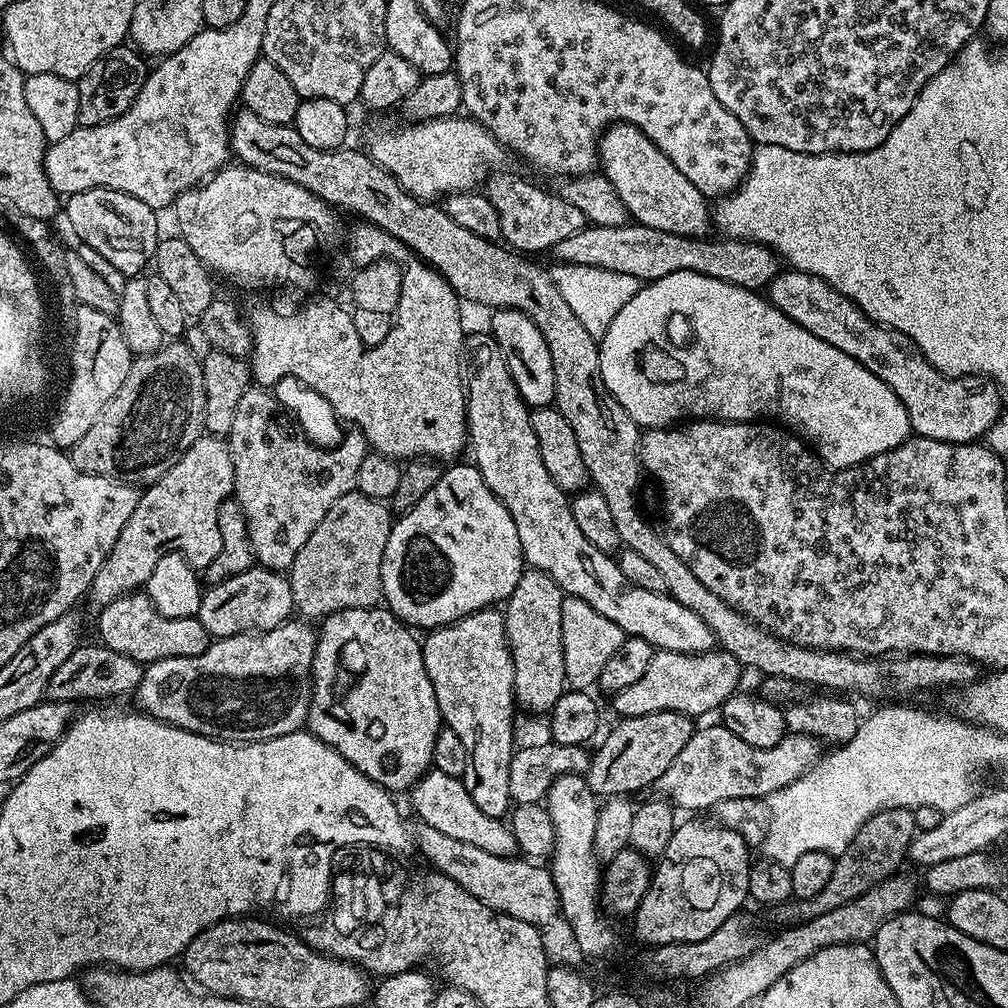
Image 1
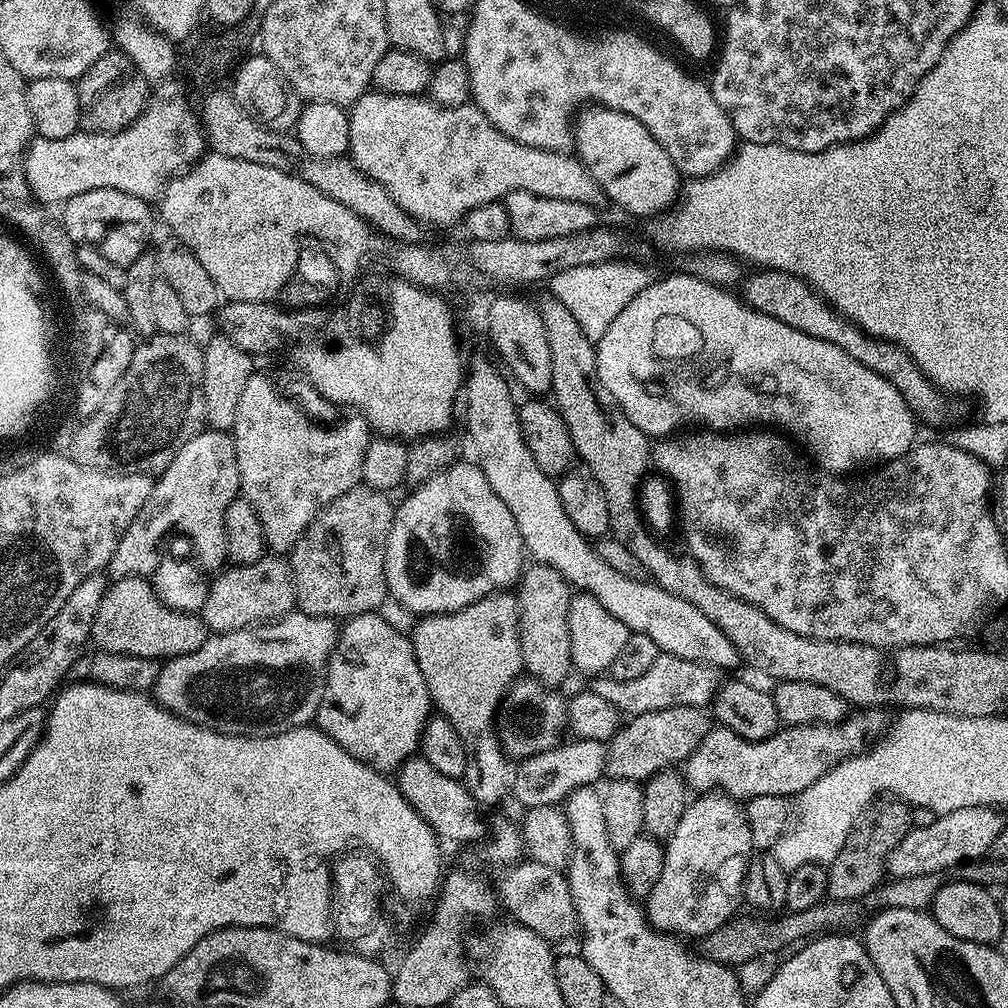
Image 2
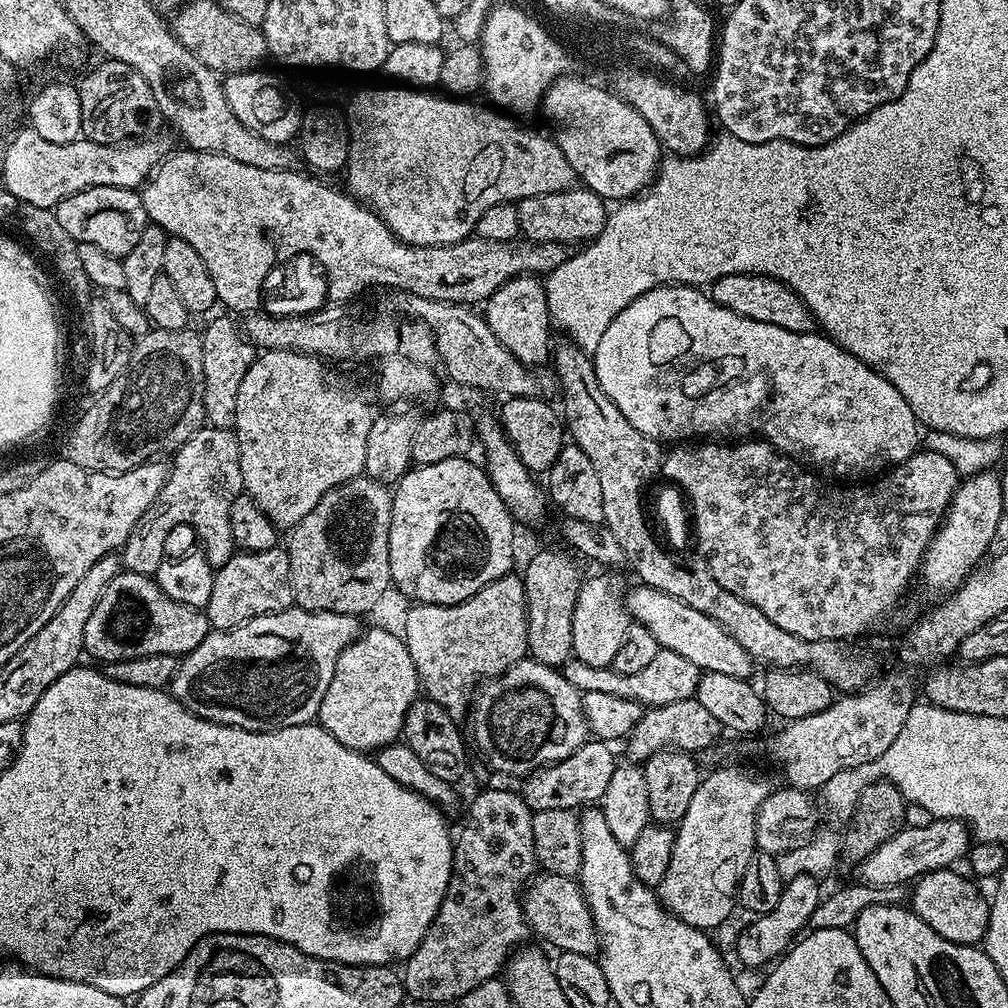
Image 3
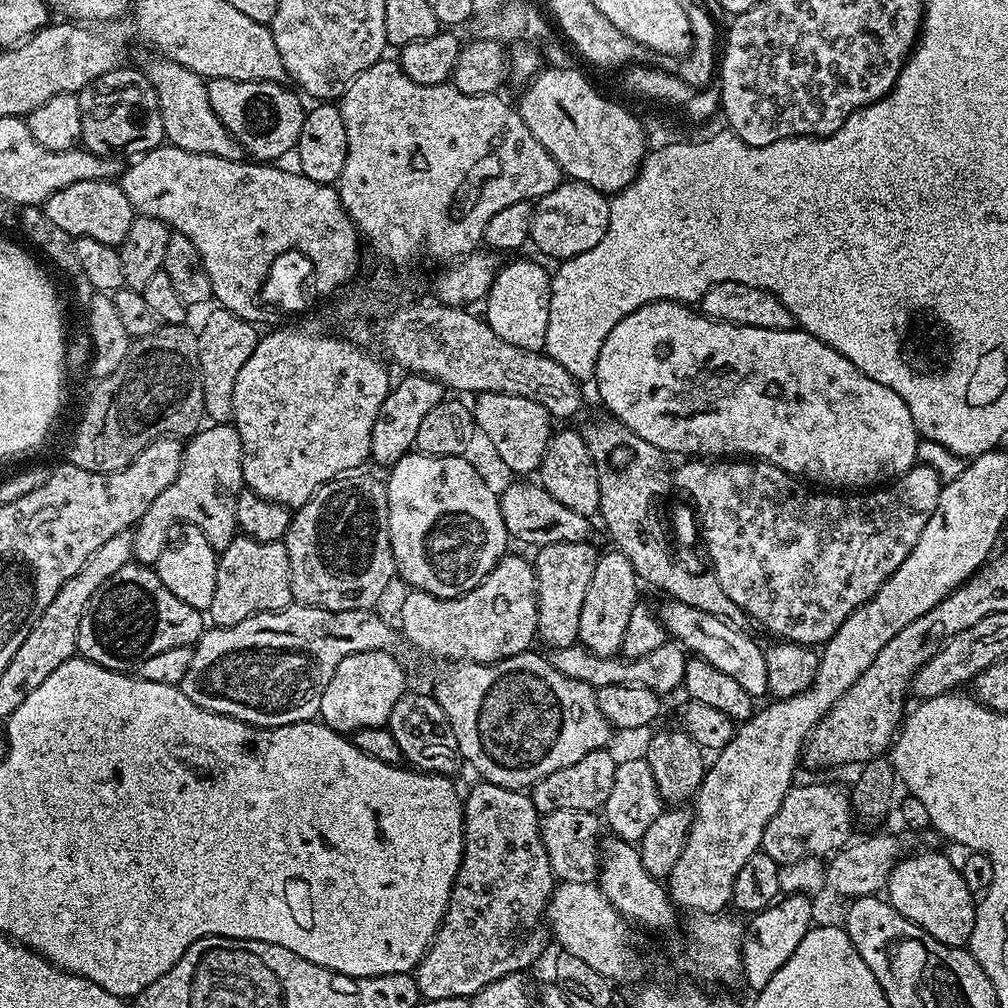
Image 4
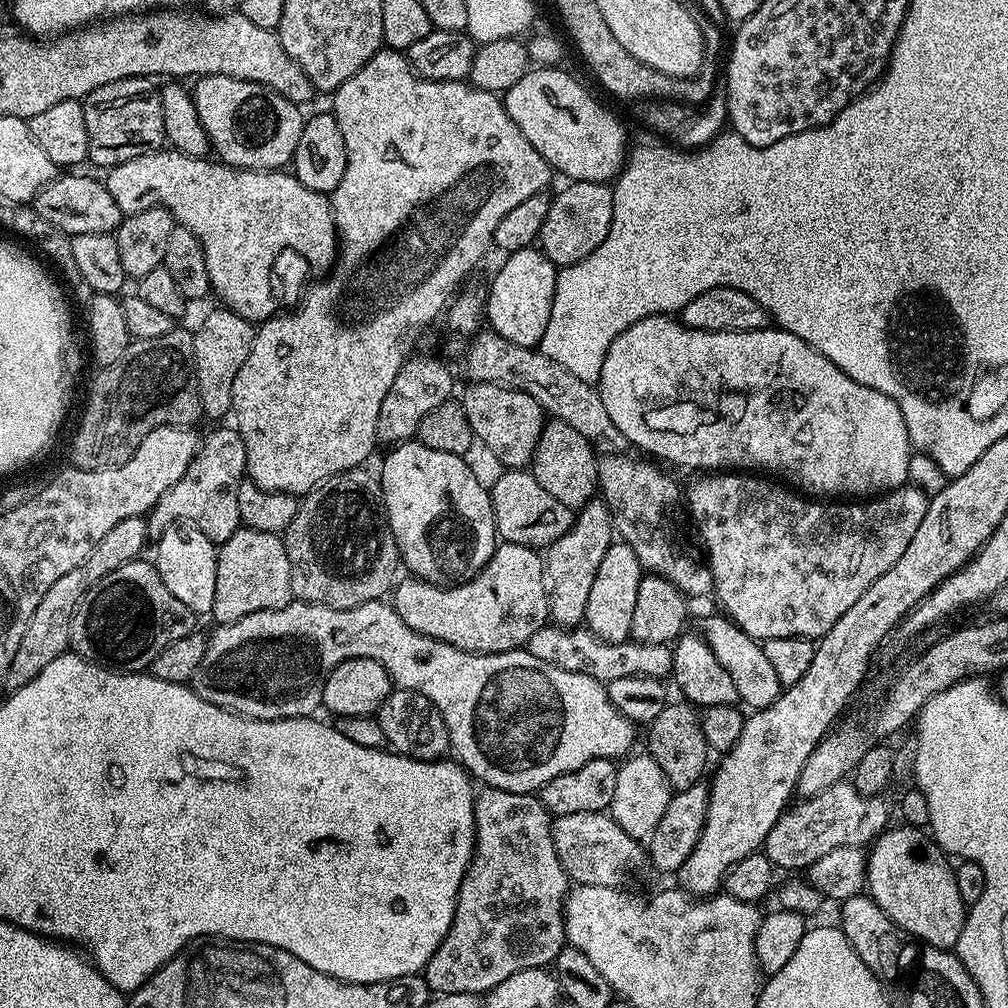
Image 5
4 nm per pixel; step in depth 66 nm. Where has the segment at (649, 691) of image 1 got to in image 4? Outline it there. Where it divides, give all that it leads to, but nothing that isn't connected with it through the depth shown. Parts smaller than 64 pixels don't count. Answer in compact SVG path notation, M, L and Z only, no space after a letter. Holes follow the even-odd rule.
M577 642L565 648L551 649L547 653L546 659L552 663L554 670L558 670L558 674L566 674L566 678L574 678L574 682L586 682L594 689L602 686L633 684L634 686L646 686L661 694L672 692L683 685L686 666L689 662L685 649L676 642L658 646L658 650L653 650L652 653L646 654L646 658L637 660L596 656L589 648L585 648L583 644Z

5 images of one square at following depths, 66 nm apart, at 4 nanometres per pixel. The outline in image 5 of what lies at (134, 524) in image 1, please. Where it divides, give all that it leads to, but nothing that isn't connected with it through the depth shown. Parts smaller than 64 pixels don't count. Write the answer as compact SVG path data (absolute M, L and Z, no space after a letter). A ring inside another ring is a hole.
M224 426L213 427L216 429L208 437L205 435L201 439L195 458L190 462L190 466L186 466L186 474L182 474L182 478L178 478L178 482L174 482L174 486L170 486L170 490L166 490L166 494L162 494L151 512L147 513L149 537L159 538L171 524L183 522L202 530L206 538L210 538L213 544L219 546L226 542L226 538L230 538L230 534L242 527L238 514L238 486L246 479L246 446L235 427L220 427Z

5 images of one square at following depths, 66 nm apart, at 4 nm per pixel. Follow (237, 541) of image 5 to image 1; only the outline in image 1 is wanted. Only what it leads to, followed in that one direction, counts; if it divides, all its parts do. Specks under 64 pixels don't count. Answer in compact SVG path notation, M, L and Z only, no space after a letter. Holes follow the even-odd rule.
M254 566L242 574L234 574L234 578L226 578L226 582L213 584L204 592L200 603L198 619L206 626L209 637L237 636L247 632L269 632L270 629L286 624L294 616L294 594L290 594L290 582L284 572L276 572L272 568Z

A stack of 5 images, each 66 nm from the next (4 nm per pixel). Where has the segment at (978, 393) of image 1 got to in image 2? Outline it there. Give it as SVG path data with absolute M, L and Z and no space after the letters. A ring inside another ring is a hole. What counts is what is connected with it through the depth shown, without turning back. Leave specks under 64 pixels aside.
M773 268L753 272L756 273L753 276L752 273L747 275L742 282L744 303L762 314L768 314L770 318L778 318L778 322L786 322L786 326L794 326L794 330L802 330L802 334L810 334L810 338L834 342L834 346L846 350L850 358L858 358L862 366L874 370L874 374L882 374L882 378L889 380L898 390L898 394L902 394L906 406L910 406L917 421L940 424L947 418L949 397L932 381L927 380L920 367L908 357L906 350L891 344L889 340L879 340L862 331L859 326L829 306L807 280Z

